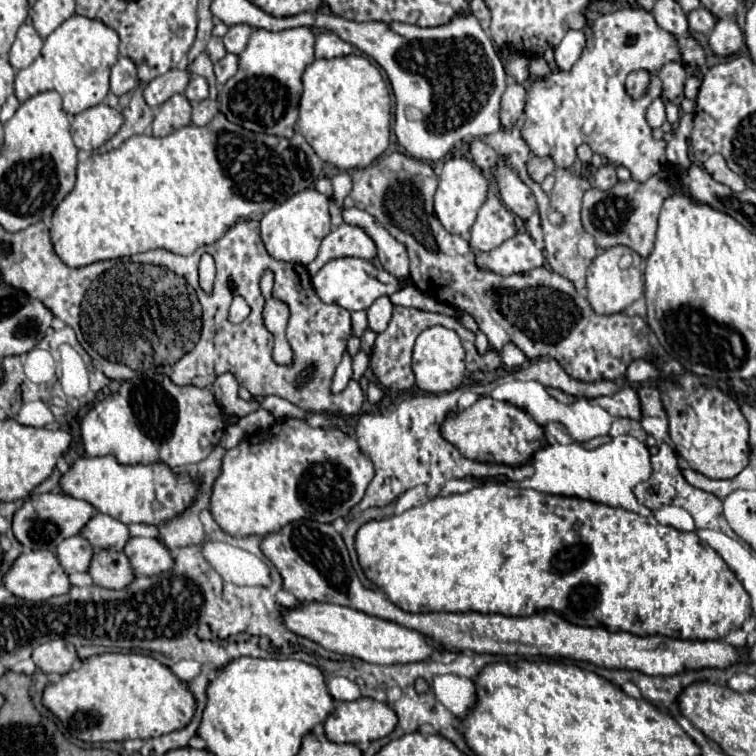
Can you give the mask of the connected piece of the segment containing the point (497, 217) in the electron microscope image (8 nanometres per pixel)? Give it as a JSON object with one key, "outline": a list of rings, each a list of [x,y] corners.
{"outline":[[[489,196],[481,206],[477,220],[471,228],[471,248],[479,252],[489,252],[515,236],[513,214],[501,204],[497,196]]]}

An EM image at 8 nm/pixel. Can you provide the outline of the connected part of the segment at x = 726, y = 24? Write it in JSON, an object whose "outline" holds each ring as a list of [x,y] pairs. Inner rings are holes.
{"outline":[[[731,18],[719,20],[709,36],[709,46],[717,56],[733,56],[743,48],[743,32]]]}

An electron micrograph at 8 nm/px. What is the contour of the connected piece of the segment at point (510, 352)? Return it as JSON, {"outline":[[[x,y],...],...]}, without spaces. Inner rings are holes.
{"outline":[[[505,344],[503,348],[501,348],[501,358],[503,358],[503,362],[509,366],[509,368],[517,368],[517,366],[521,366],[527,358],[525,358],[525,354],[515,346],[515,344]]]}

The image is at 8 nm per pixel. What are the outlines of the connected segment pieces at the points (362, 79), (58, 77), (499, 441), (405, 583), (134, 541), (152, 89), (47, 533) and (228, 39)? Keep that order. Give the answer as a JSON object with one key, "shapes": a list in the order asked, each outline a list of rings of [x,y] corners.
{"shapes":[[[[359,54],[315,60],[303,74],[297,126],[321,160],[341,170],[369,166],[391,140],[391,98],[381,72]]],[[[75,14],[67,18],[53,34],[49,34],[35,62],[15,74],[15,96],[19,98],[19,102],[25,102],[39,92],[57,90],[63,98],[63,110],[67,114],[79,114],[103,102],[109,92],[109,72],[117,58],[117,32],[101,20],[91,20]]],[[[479,396],[471,408],[447,414],[447,420],[441,424],[441,436],[469,460],[507,466],[527,464],[533,452],[545,446],[545,430],[527,412],[513,404],[493,400],[491,396]]],[[[483,482],[465,494],[437,496],[429,502],[409,508],[403,514],[395,514],[383,520],[365,522],[355,534],[355,550],[365,576],[381,588],[387,598],[405,612],[495,612],[505,616],[531,616],[541,610],[553,610],[567,622],[577,626],[603,626],[609,632],[631,632],[637,636],[671,636],[683,640],[717,640],[731,630],[741,628],[741,624],[751,616],[751,600],[745,588],[739,584],[737,576],[727,568],[723,558],[707,544],[699,540],[695,532],[681,532],[671,526],[659,524],[653,516],[639,516],[635,512],[613,508],[607,504],[597,504],[591,500],[575,500],[567,496],[551,496],[525,488],[511,488],[501,482]]],[[[131,538],[123,548],[135,574],[153,576],[173,568],[173,558],[157,538]]],[[[173,68],[171,72],[157,76],[155,80],[151,80],[143,92],[145,102],[153,108],[157,108],[159,104],[163,104],[165,100],[169,100],[173,94],[181,94],[185,92],[187,84],[189,84],[191,74],[187,70],[177,70]]],[[[47,492],[47,494],[35,494],[25,500],[25,504],[13,514],[13,534],[17,542],[21,542],[23,552],[29,550],[55,550],[55,546],[81,532],[81,528],[89,522],[89,518],[95,514],[93,506],[85,500],[77,500],[71,496],[65,496],[61,492]]],[[[237,24],[237,26],[231,26],[229,32],[223,36],[223,44],[227,48],[227,52],[233,52],[233,54],[241,54],[243,48],[247,46],[247,40],[251,36],[253,28],[249,24]]]]}

